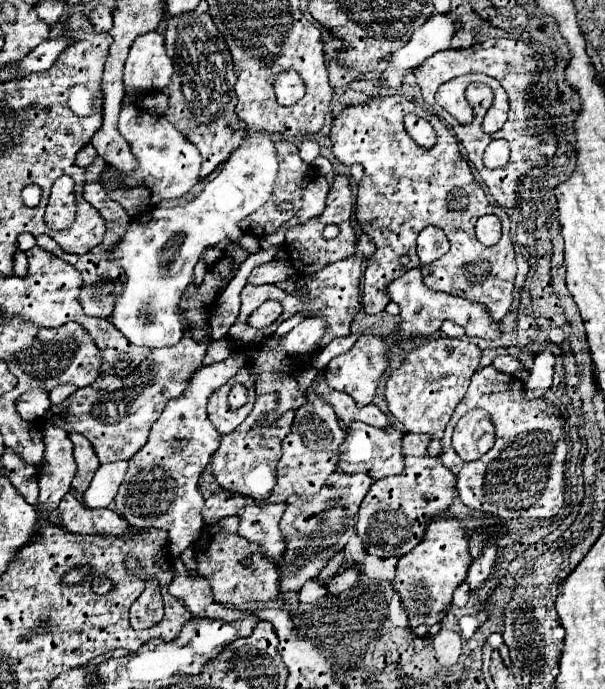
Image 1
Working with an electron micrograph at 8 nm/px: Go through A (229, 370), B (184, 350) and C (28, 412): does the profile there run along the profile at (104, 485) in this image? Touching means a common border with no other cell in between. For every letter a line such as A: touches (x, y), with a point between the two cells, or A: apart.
A: touches (120, 483)
B: touches (114, 461)
C: apart

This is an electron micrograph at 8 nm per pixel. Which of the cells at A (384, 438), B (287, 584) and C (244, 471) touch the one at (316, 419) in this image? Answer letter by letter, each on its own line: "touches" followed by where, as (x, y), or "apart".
A: touches (339, 449)
B: touches (317, 492)
C: touches (279, 460)

